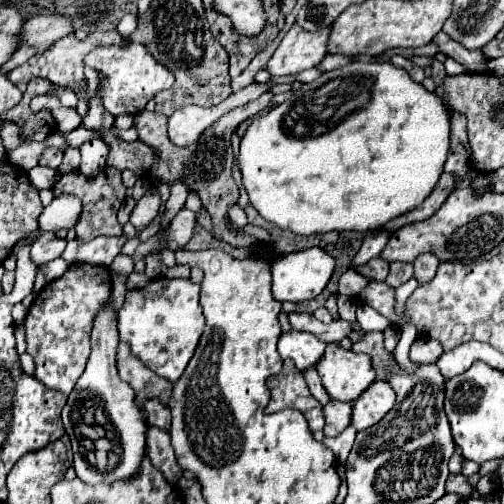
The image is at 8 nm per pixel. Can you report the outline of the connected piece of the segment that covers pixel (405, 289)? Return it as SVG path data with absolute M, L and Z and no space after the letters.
M411 277L409 281L405 281L399 289L397 289L397 295L395 295L395 299L397 299L397 305L395 305L395 309L397 309L397 313L401 315L403 313L403 309L405 309L405 301L407 301L407 297L417 289L417 281L415 281L415 277Z

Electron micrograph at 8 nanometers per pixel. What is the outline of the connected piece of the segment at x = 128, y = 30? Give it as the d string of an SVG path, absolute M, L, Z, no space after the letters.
M125 15L119 25L117 25L117 31L123 35L123 37L129 37L133 31L137 29L137 15Z

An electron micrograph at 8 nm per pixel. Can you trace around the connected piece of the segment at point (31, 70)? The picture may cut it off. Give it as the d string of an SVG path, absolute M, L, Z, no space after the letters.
M105 31L105 33L91 33L87 35L85 41L77 41L77 37L71 33L69 37L57 39L45 53L37 53L33 55L27 63L15 67L7 77L17 85L21 81L31 81L33 77L47 77L49 81L57 83L57 85L77 85L83 81L83 57L97 45L107 45L107 43L121 43L123 39L119 37L117 31Z

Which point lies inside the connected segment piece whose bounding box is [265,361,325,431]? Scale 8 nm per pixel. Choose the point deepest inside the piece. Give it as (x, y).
(288, 389)

